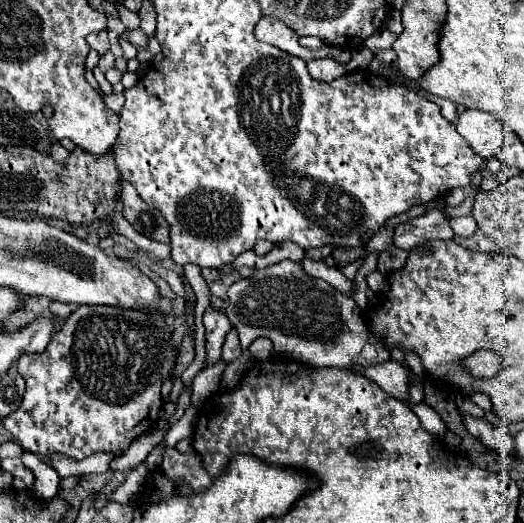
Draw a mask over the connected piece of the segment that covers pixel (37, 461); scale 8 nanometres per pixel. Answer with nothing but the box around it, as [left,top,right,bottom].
[22,450,60,499]

